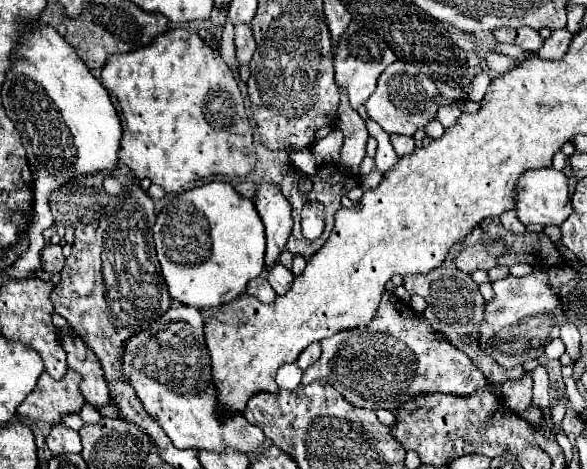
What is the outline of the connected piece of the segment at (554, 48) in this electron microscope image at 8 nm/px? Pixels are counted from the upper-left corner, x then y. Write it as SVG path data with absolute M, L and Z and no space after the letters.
M555 29L549 39L545 39L543 47L537 51L539 57L543 59L559 59L567 53L567 47L571 43L571 33L567 29Z

